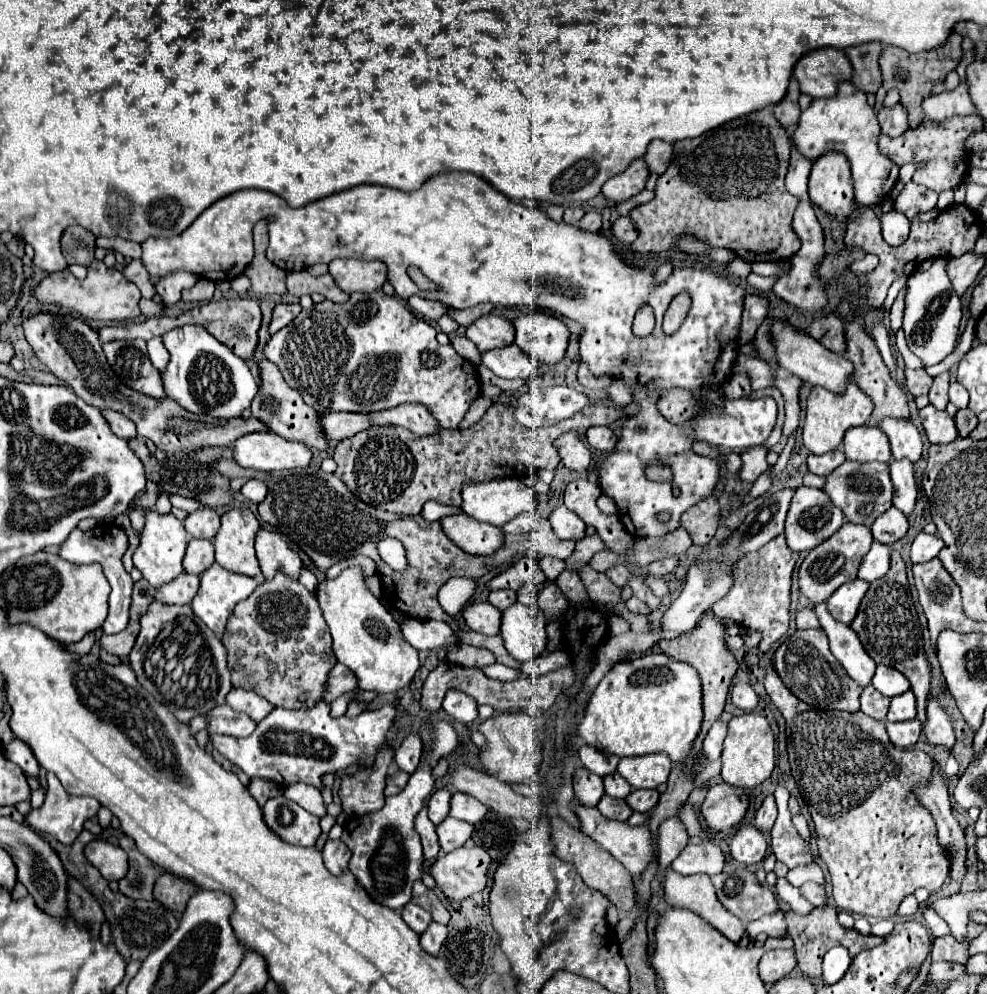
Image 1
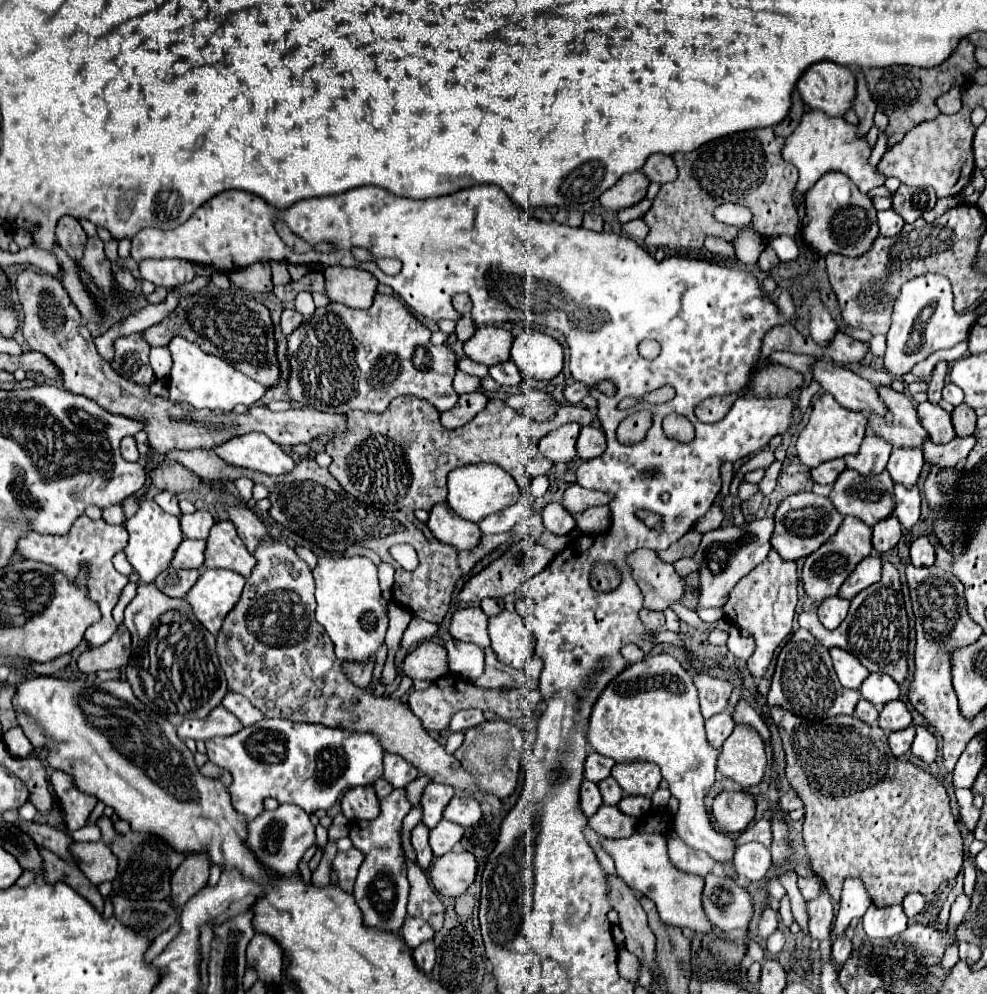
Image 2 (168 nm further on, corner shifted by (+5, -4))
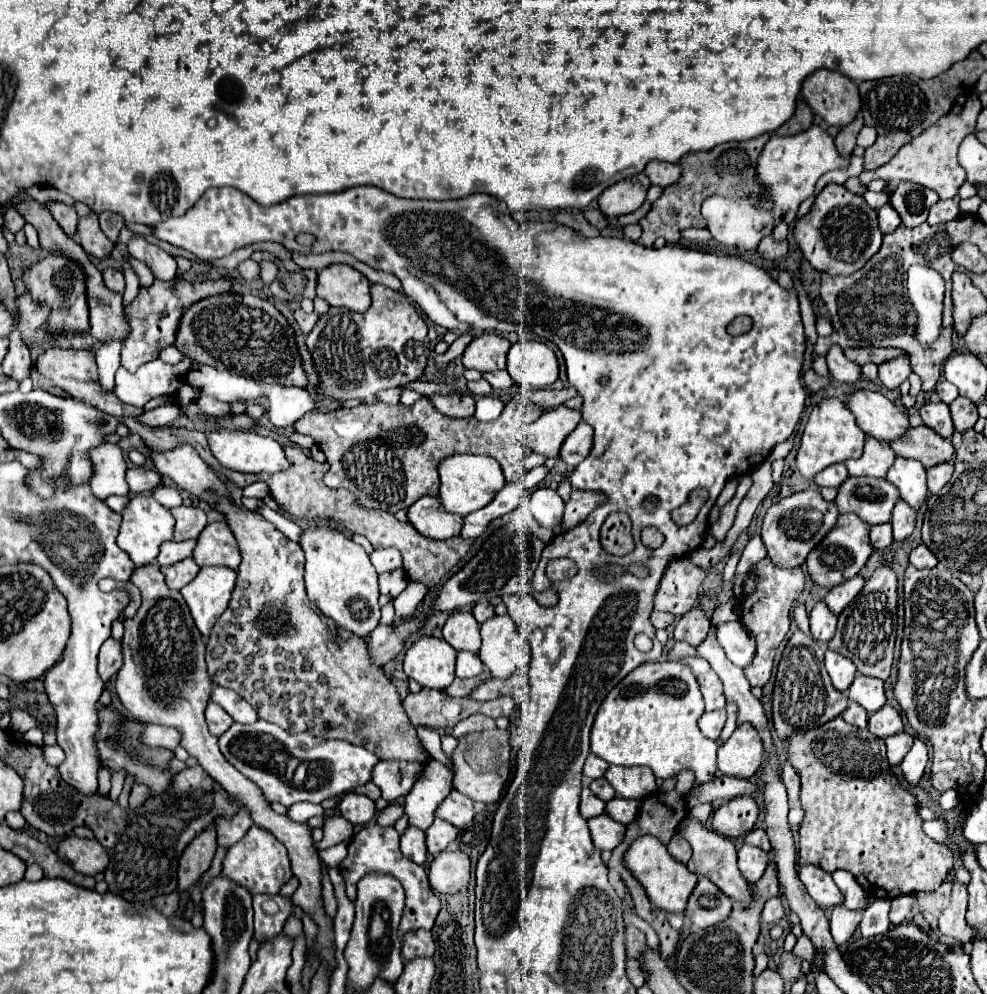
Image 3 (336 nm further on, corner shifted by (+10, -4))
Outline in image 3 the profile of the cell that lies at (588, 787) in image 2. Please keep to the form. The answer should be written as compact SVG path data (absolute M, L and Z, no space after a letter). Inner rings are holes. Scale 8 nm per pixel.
M588 787L582 789L582 799L580 799L580 813L584 819L590 819L590 817L596 817L604 811L606 803L600 801Z

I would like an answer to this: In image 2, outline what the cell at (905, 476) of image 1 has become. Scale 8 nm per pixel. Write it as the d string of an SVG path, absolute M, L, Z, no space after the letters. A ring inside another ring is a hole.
M895 485L895 499L897 499L895 517L899 519L903 529L909 531L919 521L921 515L921 493L917 487L905 489L903 485Z

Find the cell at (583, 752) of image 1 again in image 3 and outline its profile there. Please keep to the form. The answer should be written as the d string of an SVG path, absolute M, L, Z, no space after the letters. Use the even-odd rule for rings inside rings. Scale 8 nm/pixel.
M590 753L586 763L584 763L584 777L588 777L588 779L600 779L600 777L604 777L606 769L608 769L608 763L604 759L600 759L598 755Z

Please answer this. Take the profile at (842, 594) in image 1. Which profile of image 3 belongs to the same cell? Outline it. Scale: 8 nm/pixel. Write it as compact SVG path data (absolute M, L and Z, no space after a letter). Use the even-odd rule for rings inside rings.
M818 601L810 611L810 631L816 641L828 641L834 637L838 617L828 609L824 601Z

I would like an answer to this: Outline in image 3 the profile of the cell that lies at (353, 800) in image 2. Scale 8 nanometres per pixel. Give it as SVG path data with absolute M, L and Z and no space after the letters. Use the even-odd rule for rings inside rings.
M346 793L342 797L338 809L340 809L342 817L348 819L352 825L366 825L376 815L374 801L368 799L366 795L358 795L358 793Z

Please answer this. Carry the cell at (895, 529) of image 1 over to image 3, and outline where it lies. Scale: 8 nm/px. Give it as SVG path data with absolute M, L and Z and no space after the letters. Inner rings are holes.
M882 523L876 527L870 527L870 543L874 549L886 549L892 543L892 525L890 523Z

